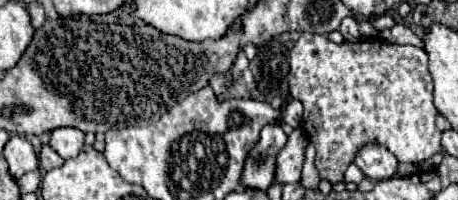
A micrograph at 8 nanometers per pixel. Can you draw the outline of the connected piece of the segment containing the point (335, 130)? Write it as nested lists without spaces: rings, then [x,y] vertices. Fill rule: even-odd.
[[[301,34],[301,38],[295,42],[295,46],[291,48],[291,54],[289,54],[289,64],[291,64],[291,70],[289,70],[289,92],[291,92],[291,98],[297,98],[303,102],[303,122],[301,122],[301,128],[305,132],[305,136],[309,138],[309,142],[317,148],[317,156],[315,156],[315,164],[317,164],[317,170],[319,170],[319,176],[329,180],[331,184],[335,182],[341,182],[343,180],[343,174],[347,170],[347,166],[355,160],[355,154],[361,150],[361,146],[367,144],[367,132],[373,132],[371,136],[371,142],[373,144],[383,144],[387,146],[399,162],[411,162],[411,164],[419,164],[423,162],[425,158],[429,158],[431,154],[435,152],[441,152],[441,132],[437,130],[435,126],[435,116],[437,116],[437,108],[433,106],[433,100],[431,100],[431,78],[429,78],[429,68],[427,68],[427,54],[423,48],[415,48],[415,46],[409,46],[409,44],[389,44],[389,42],[383,42],[379,38],[369,38],[369,40],[357,40],[357,42],[343,42],[343,44],[333,44],[325,34]]]

